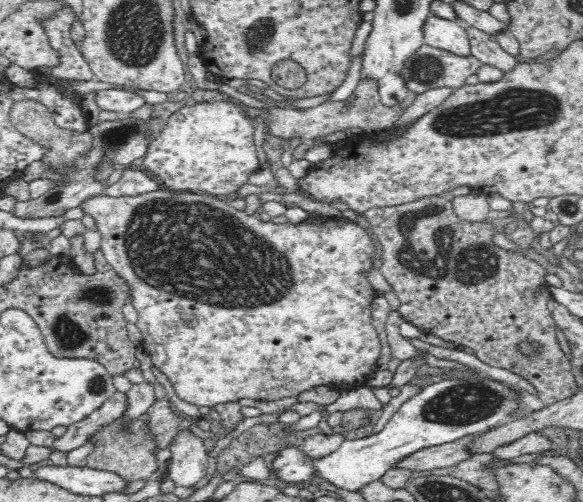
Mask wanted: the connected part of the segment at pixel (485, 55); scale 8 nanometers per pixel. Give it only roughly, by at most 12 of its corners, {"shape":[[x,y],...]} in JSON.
{"shape":[[465,30],[470,53],[482,64],[509,72],[520,61],[493,35]]}

